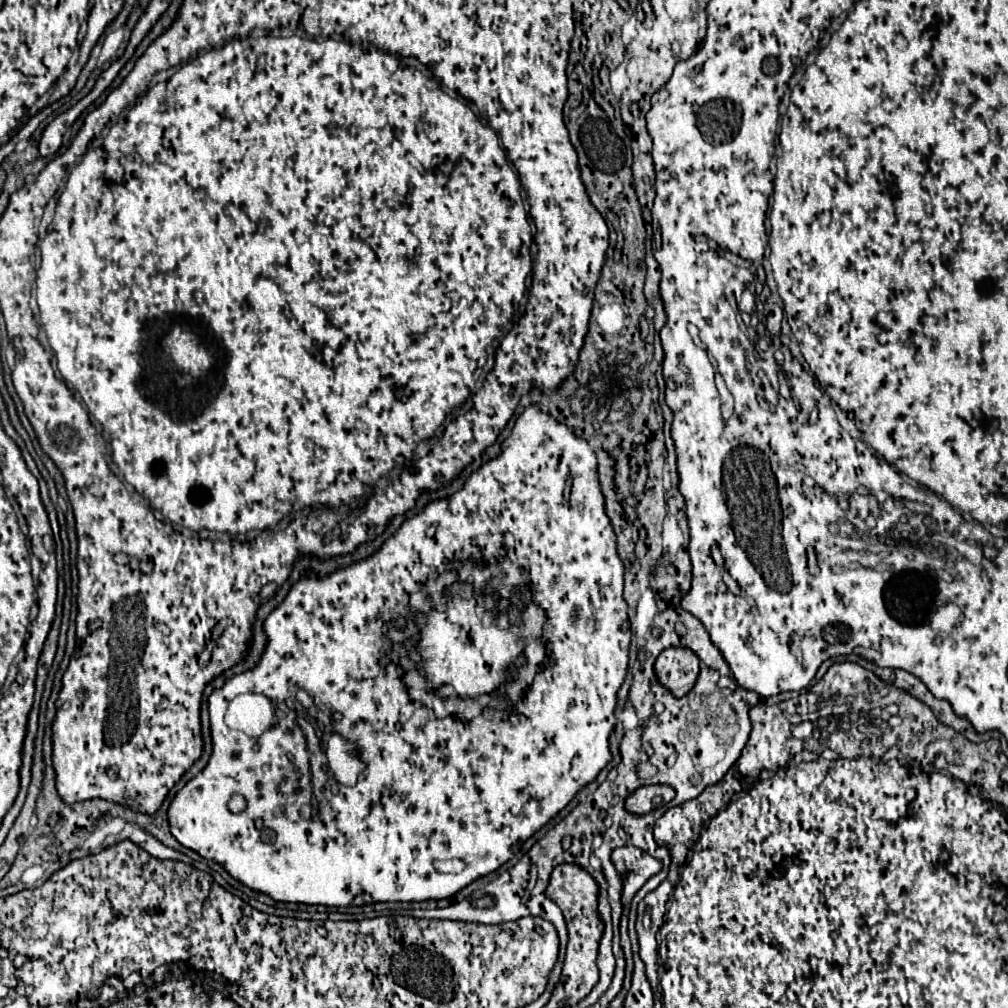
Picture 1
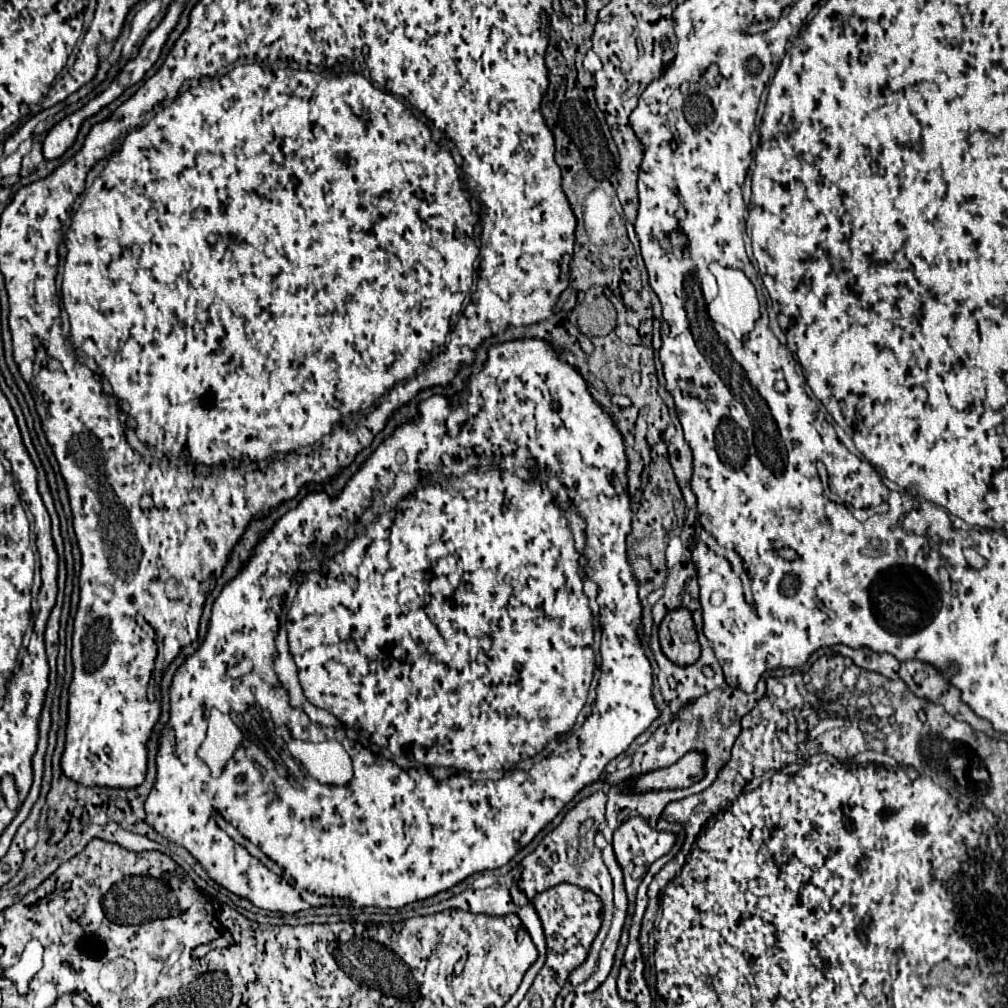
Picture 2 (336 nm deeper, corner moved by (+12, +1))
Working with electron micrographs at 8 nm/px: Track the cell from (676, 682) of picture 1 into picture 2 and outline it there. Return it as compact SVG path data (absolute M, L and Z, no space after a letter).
M684 607L670 611L660 625L660 645L672 663L684 667L700 657L700 643L696 637L692 613Z

